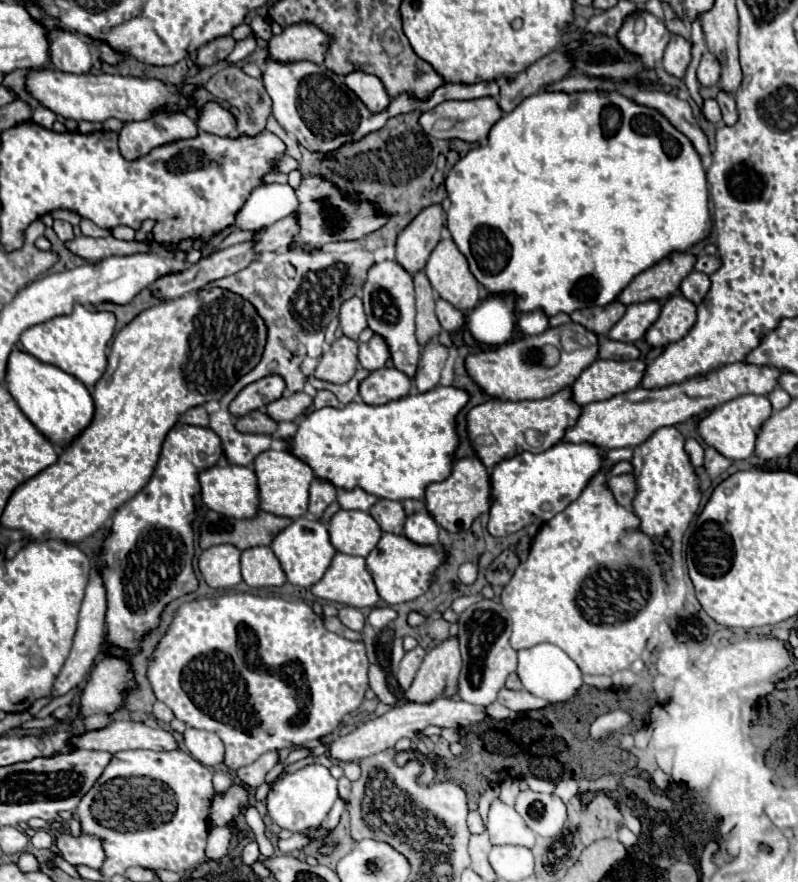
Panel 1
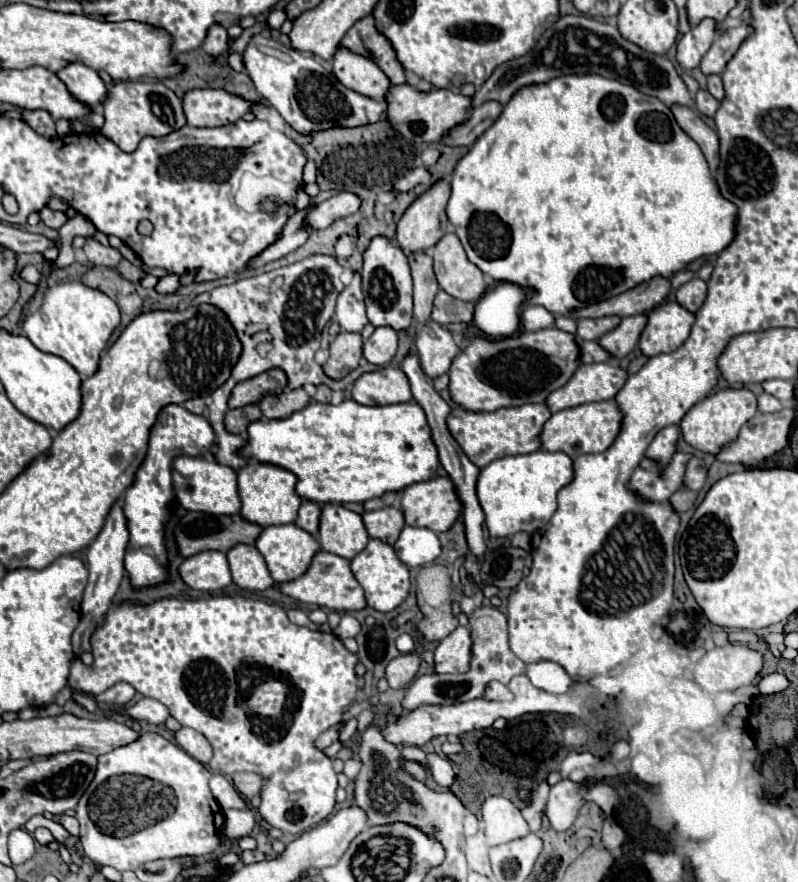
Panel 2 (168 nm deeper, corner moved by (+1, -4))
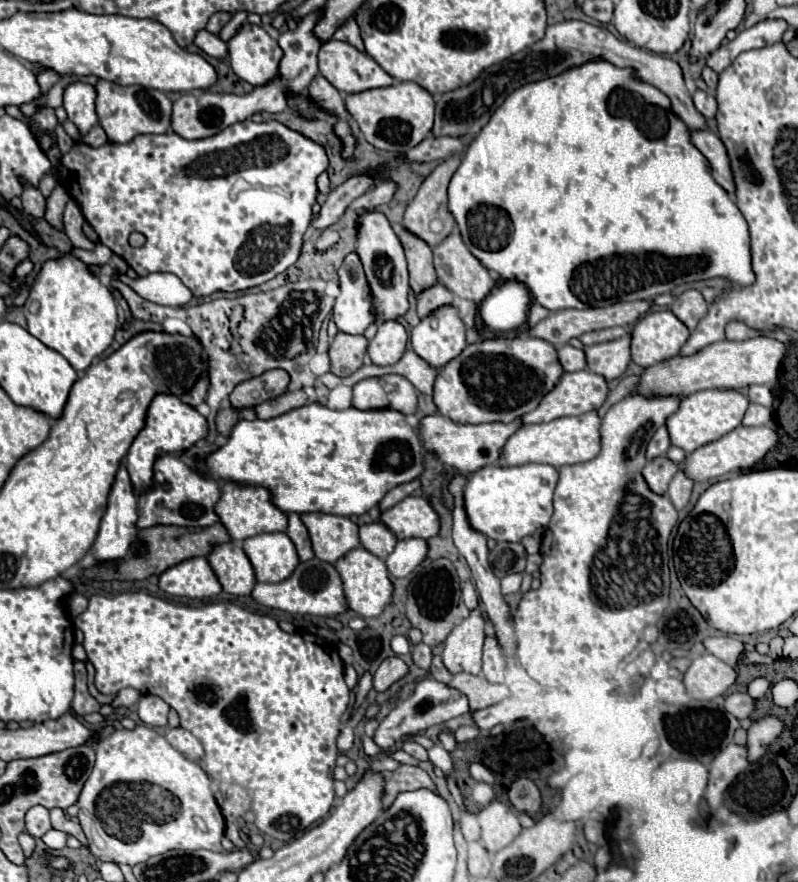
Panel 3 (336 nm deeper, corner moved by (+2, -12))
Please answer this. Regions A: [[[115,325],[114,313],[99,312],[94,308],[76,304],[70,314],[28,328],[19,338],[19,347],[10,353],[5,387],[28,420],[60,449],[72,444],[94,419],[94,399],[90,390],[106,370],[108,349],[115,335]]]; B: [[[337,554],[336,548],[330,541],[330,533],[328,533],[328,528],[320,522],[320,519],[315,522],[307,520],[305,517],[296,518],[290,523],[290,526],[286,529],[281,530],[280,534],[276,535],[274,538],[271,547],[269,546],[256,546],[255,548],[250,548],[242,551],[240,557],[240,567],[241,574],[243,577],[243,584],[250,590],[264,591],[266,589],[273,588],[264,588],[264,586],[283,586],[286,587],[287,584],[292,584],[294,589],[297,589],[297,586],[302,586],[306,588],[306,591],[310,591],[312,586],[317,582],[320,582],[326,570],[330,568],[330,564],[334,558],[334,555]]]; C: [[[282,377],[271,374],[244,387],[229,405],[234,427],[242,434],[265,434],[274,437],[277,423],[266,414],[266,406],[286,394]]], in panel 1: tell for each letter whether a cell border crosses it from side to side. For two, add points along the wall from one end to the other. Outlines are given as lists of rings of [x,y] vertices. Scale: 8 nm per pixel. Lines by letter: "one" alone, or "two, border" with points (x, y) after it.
A: two, border (18, 347), (40, 361), (55, 365), (73, 375), (89, 390)
B: two, border (271, 546), (286, 576), (287, 583)
C: two, border (263, 410), (254, 409), (234, 419)

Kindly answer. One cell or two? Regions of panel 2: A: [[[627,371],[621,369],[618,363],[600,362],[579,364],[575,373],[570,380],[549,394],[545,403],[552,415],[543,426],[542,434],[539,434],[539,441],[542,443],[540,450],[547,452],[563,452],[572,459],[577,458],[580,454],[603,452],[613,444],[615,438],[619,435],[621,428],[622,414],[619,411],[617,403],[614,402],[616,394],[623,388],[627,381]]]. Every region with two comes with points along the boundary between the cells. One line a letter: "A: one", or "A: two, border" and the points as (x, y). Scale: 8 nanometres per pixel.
A: two, border (613, 400), (591, 401), (552, 413)

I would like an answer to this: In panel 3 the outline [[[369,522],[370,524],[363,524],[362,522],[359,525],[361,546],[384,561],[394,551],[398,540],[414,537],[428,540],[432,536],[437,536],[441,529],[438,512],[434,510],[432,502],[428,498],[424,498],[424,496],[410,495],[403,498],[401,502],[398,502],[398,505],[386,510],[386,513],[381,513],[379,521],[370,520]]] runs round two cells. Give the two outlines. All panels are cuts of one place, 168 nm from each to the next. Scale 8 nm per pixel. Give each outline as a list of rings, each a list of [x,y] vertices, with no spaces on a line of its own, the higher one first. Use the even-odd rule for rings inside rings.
[[[424,496],[403,498],[386,513],[381,513],[379,521],[390,529],[398,540],[422,538],[428,540],[437,536],[441,529],[440,516],[432,502]]]
[[[374,520],[369,522],[370,524],[363,524],[362,522],[359,525],[361,546],[374,556],[386,561],[386,558],[394,551],[398,539],[383,522],[375,522]]]

